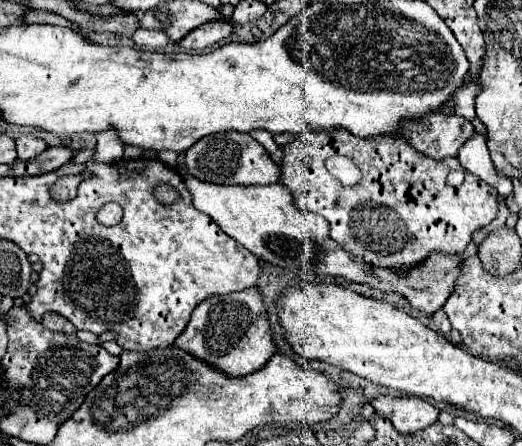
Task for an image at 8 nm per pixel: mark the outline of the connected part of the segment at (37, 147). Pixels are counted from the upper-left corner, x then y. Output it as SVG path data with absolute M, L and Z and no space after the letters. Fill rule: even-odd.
M21 134L21 136L17 138L17 154L19 154L21 160L35 158L35 156L41 154L45 148L47 148L45 140L35 138L35 136L31 136L31 134Z

